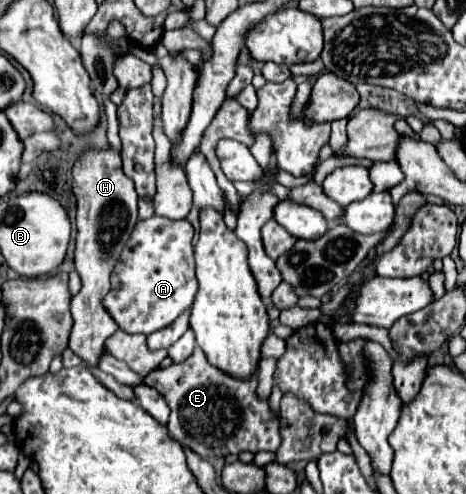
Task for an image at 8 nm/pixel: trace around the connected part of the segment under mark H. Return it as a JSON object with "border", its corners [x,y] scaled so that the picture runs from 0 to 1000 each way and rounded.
{"border":[[[240,302],[227,306],[189,306],[172,318],[159,338],[159,395],[163,395],[163,504],[159,528],[163,549],[176,565],[176,585],[155,601],[155,642],[159,662],[150,674],[146,702],[189,739],[210,743],[215,727],[227,715],[223,690],[253,670],[249,650],[232,638],[219,617],[223,597],[236,589],[236,557],[266,492],[275,492],[283,460],[296,443],[292,387],[288,370],[262,350],[258,314]]]}

